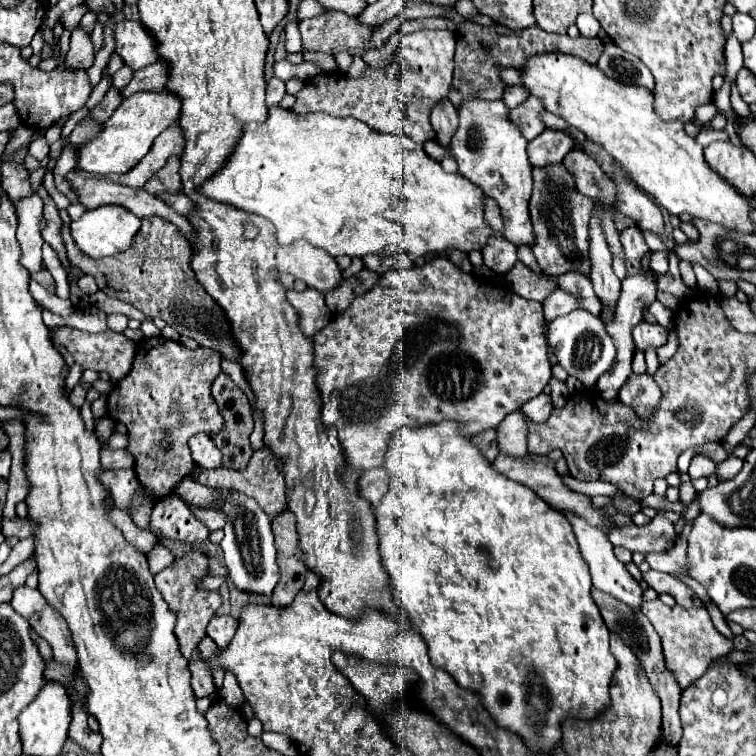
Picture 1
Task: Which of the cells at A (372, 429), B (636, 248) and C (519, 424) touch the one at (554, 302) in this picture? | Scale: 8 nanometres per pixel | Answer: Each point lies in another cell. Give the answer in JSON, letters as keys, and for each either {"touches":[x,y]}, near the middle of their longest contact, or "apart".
{"A":{"touches":[542,311]},"B":"apart","C":"apart"}

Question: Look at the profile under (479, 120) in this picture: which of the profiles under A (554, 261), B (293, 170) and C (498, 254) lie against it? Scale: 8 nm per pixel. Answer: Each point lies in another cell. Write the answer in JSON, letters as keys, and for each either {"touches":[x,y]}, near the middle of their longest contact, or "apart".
{"A":{"touches":[528,209]},"B":{"touches":[471,183]},"C":{"touches":[508,241]}}

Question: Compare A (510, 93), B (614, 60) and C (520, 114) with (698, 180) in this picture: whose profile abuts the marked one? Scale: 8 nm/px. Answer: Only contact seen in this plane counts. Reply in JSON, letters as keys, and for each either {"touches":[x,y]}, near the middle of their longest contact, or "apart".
{"A":{"touches":[525,89]},"B":{"touches":[619,80]},"C":{"touches":[540,101]}}

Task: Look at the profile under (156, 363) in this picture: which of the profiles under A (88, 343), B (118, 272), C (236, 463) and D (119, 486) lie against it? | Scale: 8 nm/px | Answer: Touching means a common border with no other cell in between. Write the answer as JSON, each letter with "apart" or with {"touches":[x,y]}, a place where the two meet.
{"A":{"touches":[131,365]},"B":{"touches":[211,349]},"C":{"touches":[217,406]},"D":{"touches":[136,476]}}

